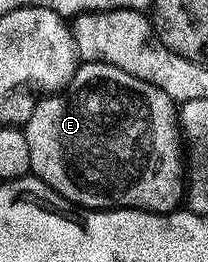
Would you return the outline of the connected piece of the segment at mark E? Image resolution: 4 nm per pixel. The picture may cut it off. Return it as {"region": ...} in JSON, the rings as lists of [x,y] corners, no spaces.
{"region":[[[82,63],[61,93],[47,95],[50,95],[47,99],[37,100],[31,119],[24,124],[33,178],[47,183],[54,192],[63,195],[79,209],[129,209],[151,211],[157,215],[179,210],[184,199],[184,143],[180,138],[180,115],[174,100],[169,99],[160,89],[132,77],[132,73],[124,73],[124,69],[116,69],[107,63]]]}

